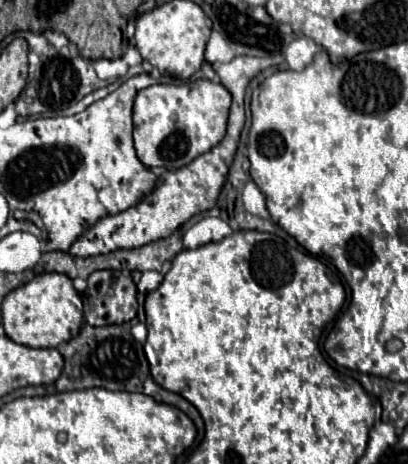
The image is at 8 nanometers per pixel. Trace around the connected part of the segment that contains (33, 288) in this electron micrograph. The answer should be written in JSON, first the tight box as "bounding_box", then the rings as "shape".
{"bounding_box":[1,272,83,348],"shape":[[[57,272],[39,274],[31,282],[9,292],[1,310],[5,334],[13,342],[31,348],[57,348],[59,344],[75,338],[83,324],[83,304],[79,292],[69,276]]]}

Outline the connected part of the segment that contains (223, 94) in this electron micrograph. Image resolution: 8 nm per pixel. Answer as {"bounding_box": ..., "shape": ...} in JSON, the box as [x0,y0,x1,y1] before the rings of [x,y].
{"bounding_box":[133,80,231,170],"shape":[[[191,80],[183,84],[155,84],[137,92],[133,104],[135,150],[147,166],[177,170],[193,162],[199,154],[221,142],[227,128],[231,94],[223,84],[211,80]]]}

